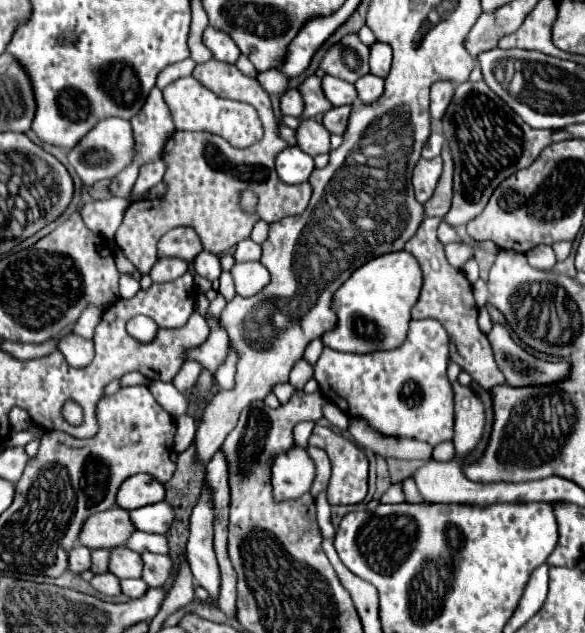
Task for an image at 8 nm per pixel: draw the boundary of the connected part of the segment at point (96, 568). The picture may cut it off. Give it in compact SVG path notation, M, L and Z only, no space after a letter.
M93 550L91 556L93 556L93 566L91 566L91 570L93 570L95 574L103 574L103 572L109 570L109 556L111 556L109 550Z

